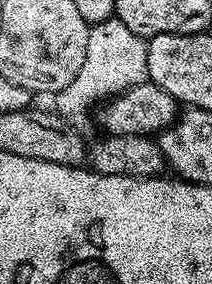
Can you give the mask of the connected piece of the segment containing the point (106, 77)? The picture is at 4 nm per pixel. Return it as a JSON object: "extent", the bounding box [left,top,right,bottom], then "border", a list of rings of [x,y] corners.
{"extent":[55,18,149,132],"border":[[[113,18],[93,25],[88,33],[86,60],[82,64],[82,69],[78,74],[74,74],[74,82],[70,82],[70,86],[55,93],[55,107],[59,115],[65,118],[76,116],[74,126],[77,131],[83,132],[82,130],[88,129],[92,124],[90,116],[96,104],[104,99],[107,101],[116,98],[128,89],[149,81],[147,53],[147,41],[136,36],[120,20]]]}

